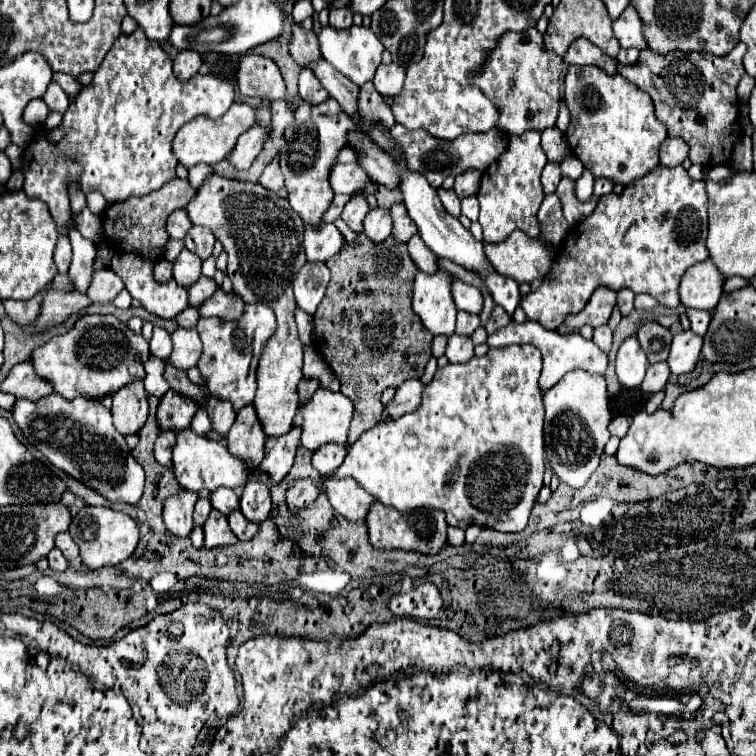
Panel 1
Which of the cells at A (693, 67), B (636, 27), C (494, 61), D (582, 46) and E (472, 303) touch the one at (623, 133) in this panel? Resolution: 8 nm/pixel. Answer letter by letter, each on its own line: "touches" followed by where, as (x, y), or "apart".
A: touches (650, 98)
B: apart
C: touches (562, 88)
D: touches (595, 66)
E: apart

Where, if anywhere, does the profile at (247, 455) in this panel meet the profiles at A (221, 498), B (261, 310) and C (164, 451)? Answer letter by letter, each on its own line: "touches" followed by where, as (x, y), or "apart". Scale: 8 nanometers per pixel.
A: apart
B: touches (243, 406)
C: apart

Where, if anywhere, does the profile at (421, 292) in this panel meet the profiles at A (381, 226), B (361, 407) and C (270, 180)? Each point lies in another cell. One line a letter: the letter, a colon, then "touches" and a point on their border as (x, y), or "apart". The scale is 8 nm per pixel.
A: apart
B: touches (414, 310)
C: apart

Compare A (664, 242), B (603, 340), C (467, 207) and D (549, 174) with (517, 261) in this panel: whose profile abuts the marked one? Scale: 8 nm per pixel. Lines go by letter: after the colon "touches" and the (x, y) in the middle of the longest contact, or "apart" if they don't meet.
A: touches (552, 267)
B: apart
C: apart
D: apart

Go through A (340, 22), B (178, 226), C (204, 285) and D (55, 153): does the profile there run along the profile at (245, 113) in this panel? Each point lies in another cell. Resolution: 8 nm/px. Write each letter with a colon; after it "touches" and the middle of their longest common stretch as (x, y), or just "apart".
A: apart
B: apart
C: apart
D: touches (191, 120)

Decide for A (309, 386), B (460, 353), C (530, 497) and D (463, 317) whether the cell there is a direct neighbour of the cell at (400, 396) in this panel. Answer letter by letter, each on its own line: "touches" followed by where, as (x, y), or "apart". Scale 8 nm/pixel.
A: apart
B: apart
C: touches (407, 412)
D: apart

